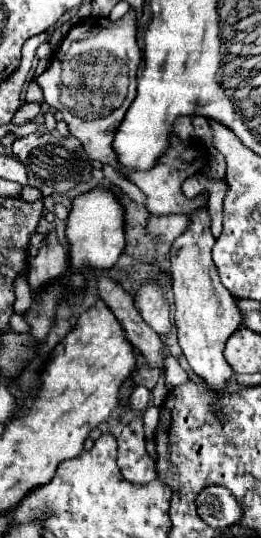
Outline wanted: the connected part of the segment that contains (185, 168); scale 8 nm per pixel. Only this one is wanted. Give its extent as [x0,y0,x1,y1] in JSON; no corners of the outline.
[123,133,207,215]

